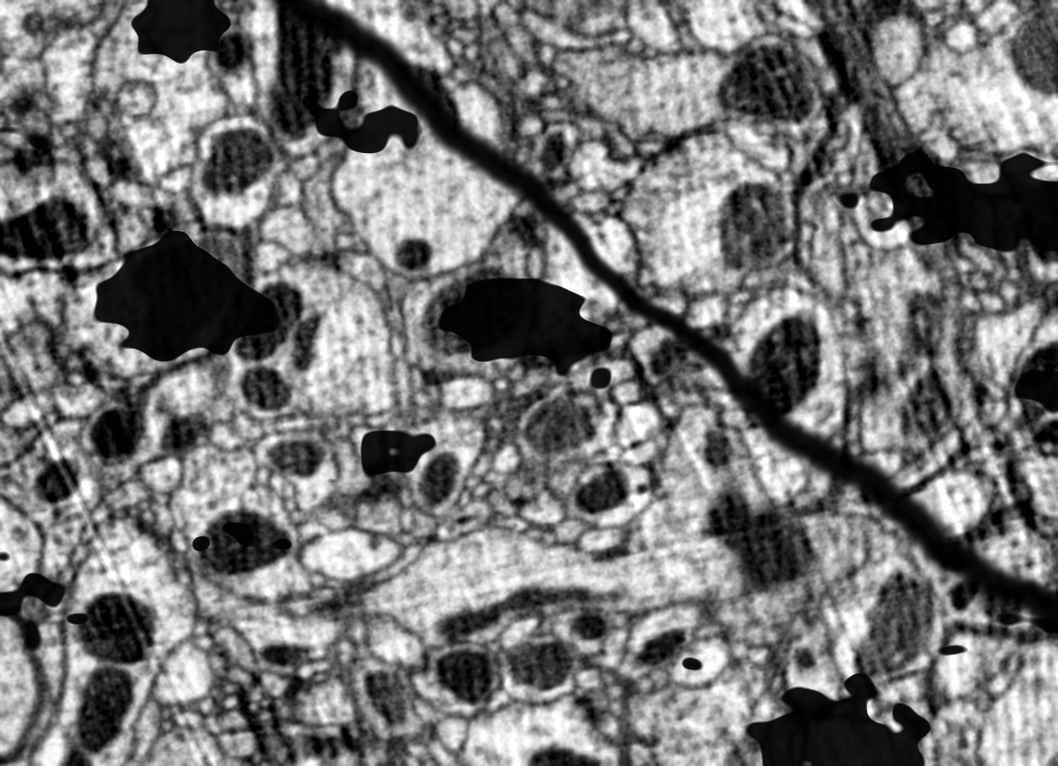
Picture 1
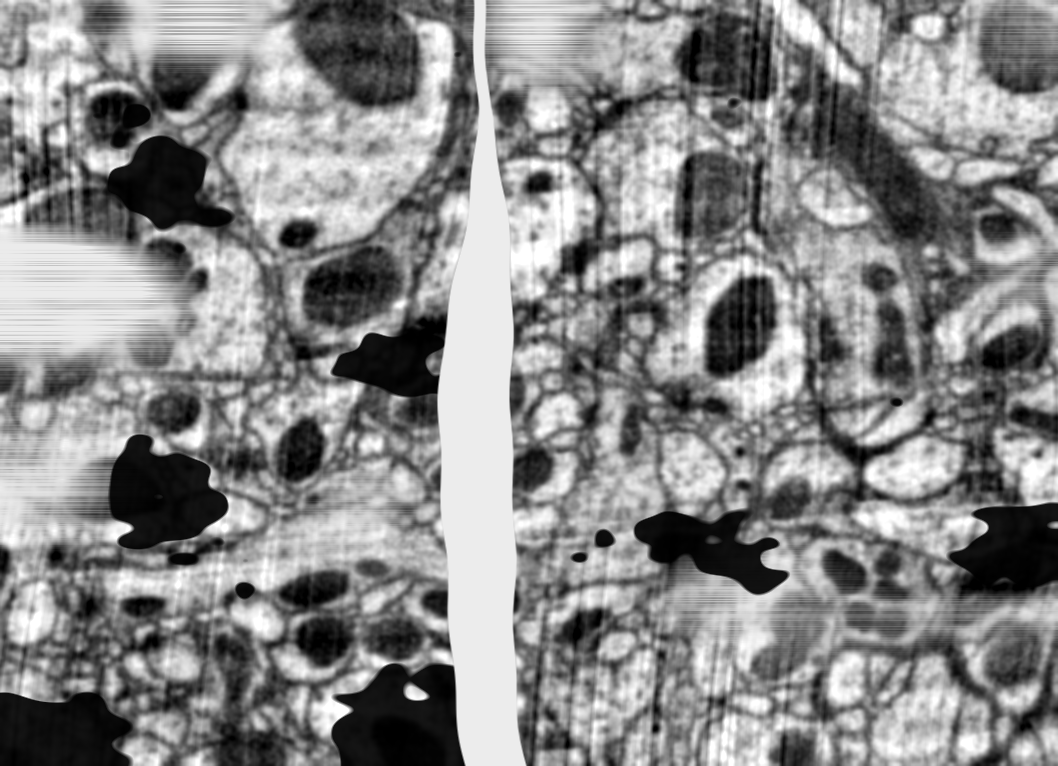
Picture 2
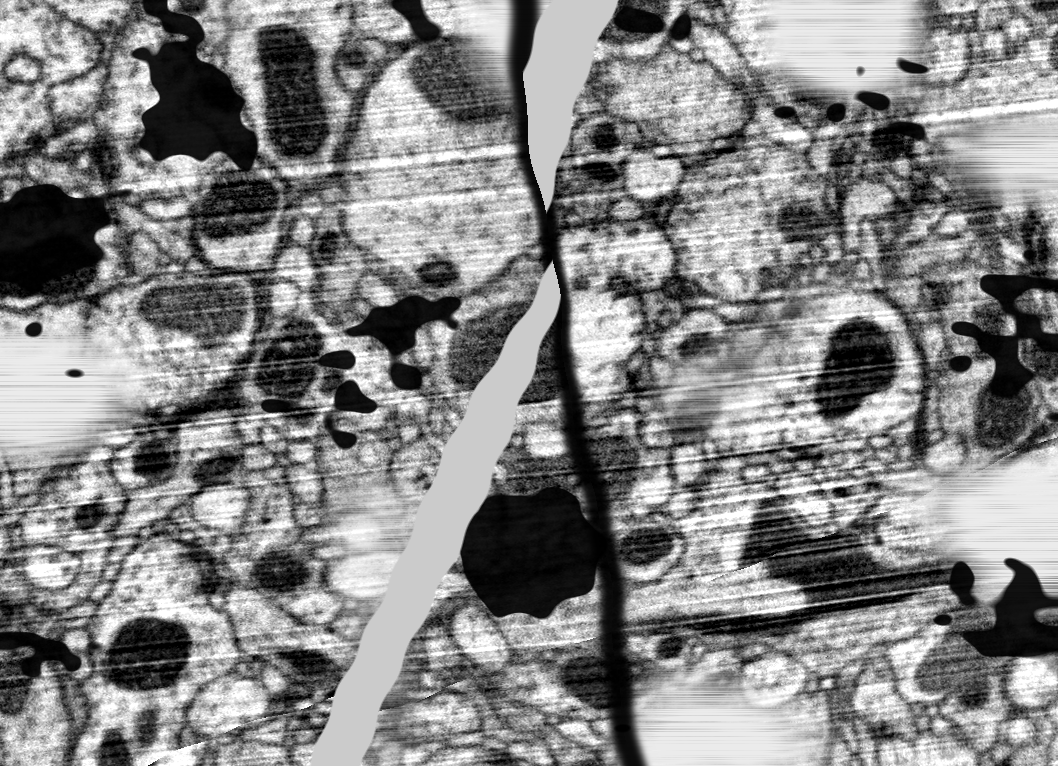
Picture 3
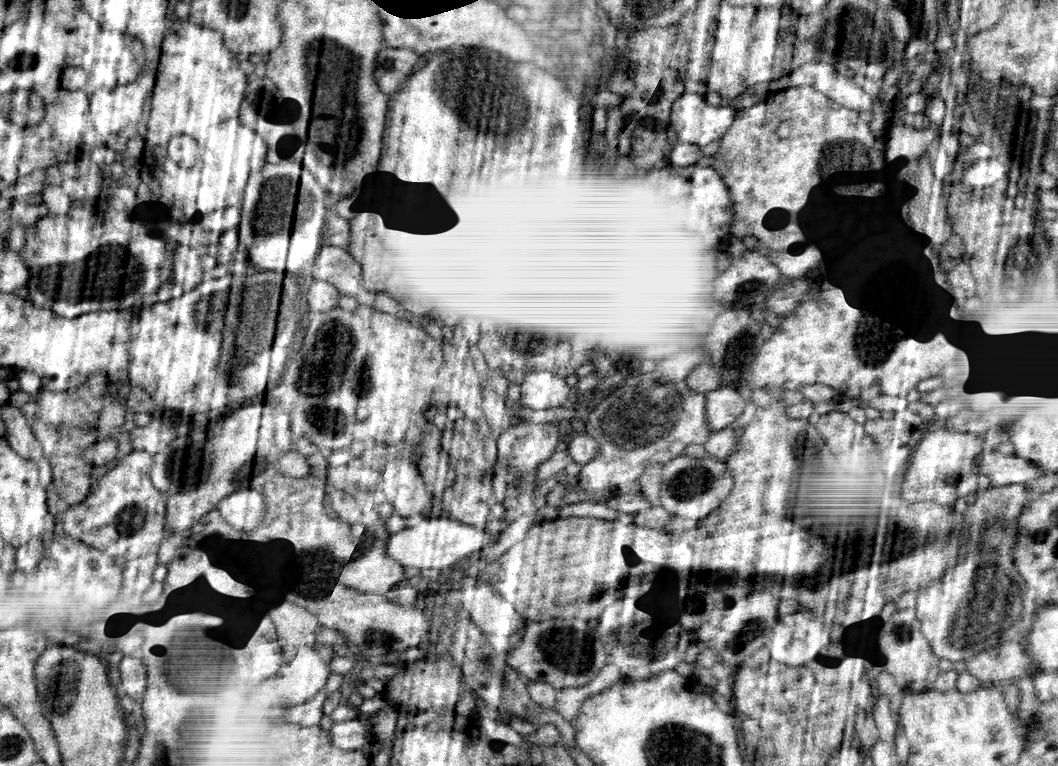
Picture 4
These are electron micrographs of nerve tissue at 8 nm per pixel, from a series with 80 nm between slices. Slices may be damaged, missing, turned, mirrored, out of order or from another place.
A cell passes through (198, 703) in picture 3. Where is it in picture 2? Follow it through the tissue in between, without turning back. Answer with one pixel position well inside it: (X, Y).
(29, 619)

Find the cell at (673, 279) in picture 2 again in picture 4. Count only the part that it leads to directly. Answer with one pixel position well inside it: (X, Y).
(793, 264)

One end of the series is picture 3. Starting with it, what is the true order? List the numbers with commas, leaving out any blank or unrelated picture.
3, 4, 1, 2

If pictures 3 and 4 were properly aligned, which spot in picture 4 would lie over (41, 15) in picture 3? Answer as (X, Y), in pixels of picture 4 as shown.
(88, 27)

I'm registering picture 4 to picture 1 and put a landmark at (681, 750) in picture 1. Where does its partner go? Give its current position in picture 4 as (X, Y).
(790, 721)

